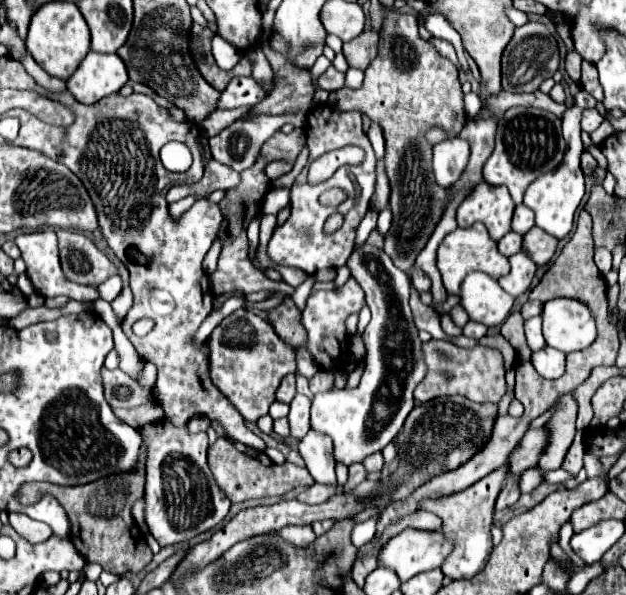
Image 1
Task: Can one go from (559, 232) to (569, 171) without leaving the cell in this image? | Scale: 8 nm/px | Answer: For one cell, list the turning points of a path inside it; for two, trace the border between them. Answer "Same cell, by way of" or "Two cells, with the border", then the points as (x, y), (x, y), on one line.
Same cell, by way of (549, 222)

